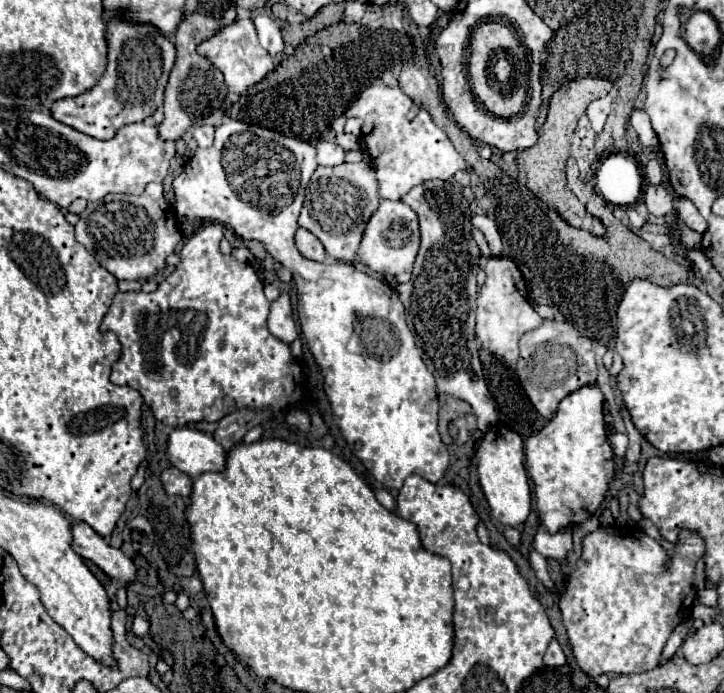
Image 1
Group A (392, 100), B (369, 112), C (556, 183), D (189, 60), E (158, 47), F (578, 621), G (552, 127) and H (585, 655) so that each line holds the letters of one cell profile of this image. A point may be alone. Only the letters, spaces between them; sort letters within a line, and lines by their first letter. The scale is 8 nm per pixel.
A B
C G
D
E
F H

